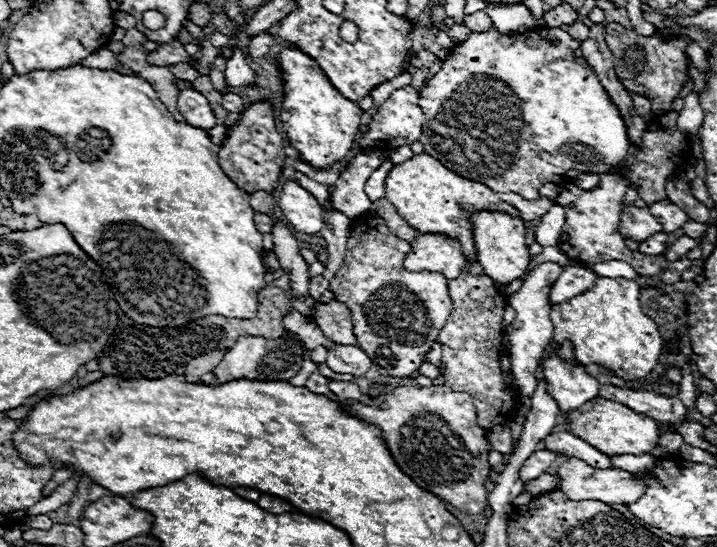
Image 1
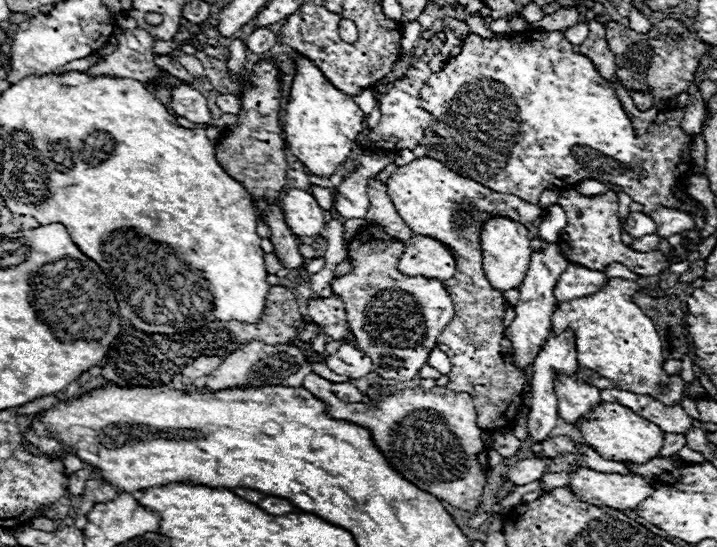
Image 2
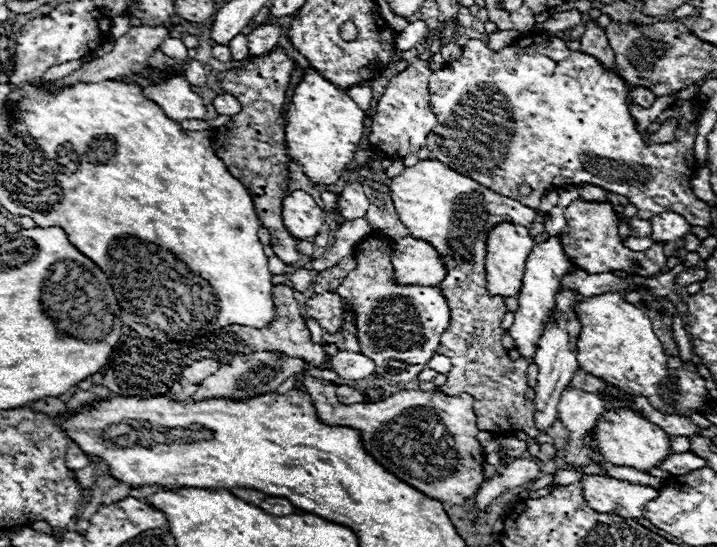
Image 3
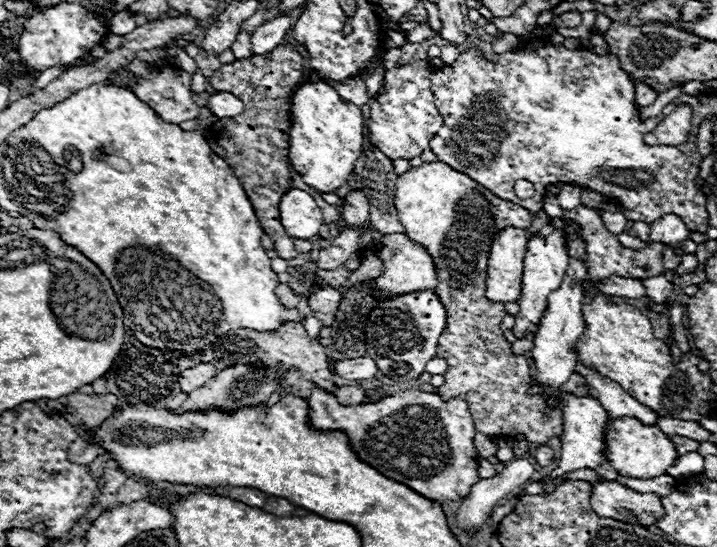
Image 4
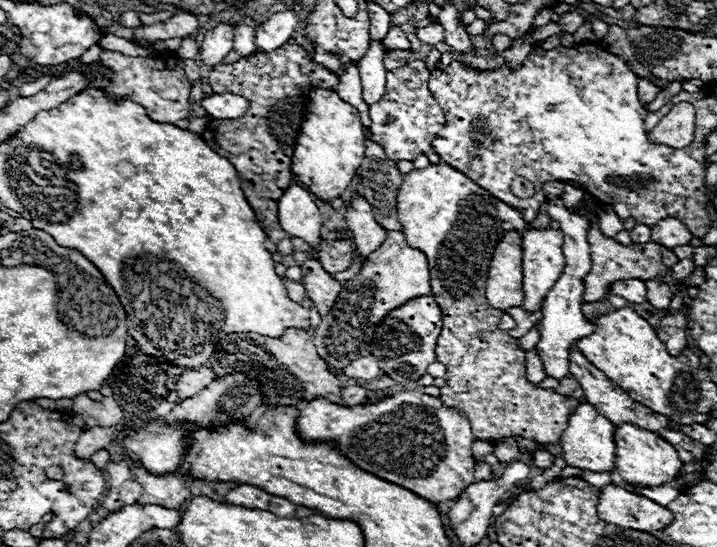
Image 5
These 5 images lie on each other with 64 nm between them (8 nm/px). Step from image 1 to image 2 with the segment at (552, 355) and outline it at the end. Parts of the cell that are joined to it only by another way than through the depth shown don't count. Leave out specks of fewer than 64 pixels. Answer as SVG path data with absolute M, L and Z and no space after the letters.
M576 374L556 376L554 390L558 396L560 418L564 418L568 424L574 424L590 408L600 404L600 390L596 386L580 380Z

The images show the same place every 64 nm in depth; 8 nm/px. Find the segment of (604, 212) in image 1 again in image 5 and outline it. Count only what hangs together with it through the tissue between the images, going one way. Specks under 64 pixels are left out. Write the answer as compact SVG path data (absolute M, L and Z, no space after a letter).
M598 218L590 220L592 226L588 230L588 244L590 244L590 256L592 256L592 268L588 278L584 278L584 302L598 302L608 296L608 286L614 280L664 280L664 274L668 274L668 268L662 264L662 250L664 246L652 242L652 244L634 244L634 246L622 246L614 238L608 238L600 232Z

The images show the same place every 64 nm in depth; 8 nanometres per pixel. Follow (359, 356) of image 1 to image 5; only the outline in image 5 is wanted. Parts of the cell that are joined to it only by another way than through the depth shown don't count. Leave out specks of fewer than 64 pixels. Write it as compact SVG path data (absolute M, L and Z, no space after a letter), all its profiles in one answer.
M366 356L366 358L360 358L360 360L352 362L350 366L346 366L342 370L342 374L348 378L354 378L354 380L372 380L372 378L378 378L382 374L382 370L374 356Z

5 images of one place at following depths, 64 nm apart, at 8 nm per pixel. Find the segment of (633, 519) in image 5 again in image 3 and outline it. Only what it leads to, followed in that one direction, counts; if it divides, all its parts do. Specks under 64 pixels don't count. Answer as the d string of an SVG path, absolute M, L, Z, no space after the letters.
M584 474L580 478L582 496L596 512L612 512L624 518L644 518L644 504L656 498L652 486L630 484L626 480Z

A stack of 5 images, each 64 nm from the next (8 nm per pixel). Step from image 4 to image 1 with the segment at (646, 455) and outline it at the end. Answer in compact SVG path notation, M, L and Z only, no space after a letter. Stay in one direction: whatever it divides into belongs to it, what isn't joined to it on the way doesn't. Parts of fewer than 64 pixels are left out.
M602 396L594 398L592 402L580 406L580 410L566 412L564 414L568 422L568 430L588 442L590 446L596 446L596 450L604 452L606 456L612 454L648 454L658 444L658 424L652 418L646 418L646 414L638 414L632 408L606 400Z

